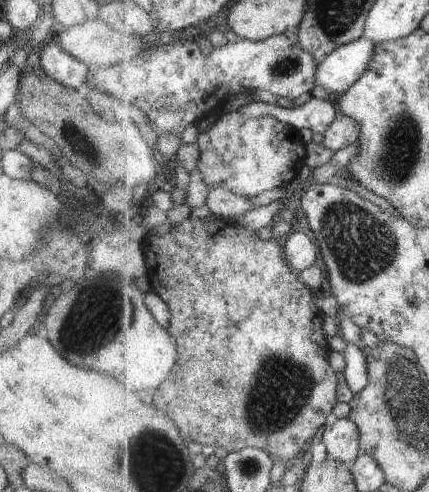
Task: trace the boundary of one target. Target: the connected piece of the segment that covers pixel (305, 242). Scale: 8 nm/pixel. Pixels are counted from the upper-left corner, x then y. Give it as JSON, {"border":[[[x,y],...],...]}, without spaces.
{"border":[[[297,228],[292,230],[292,234],[284,244],[284,253],[290,267],[296,272],[311,268],[319,258],[315,242]]]}

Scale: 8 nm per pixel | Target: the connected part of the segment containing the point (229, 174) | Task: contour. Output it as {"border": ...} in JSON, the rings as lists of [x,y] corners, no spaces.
{"border":[[[229,111],[217,118],[210,129],[199,134],[196,143],[200,151],[197,168],[207,188],[223,188],[236,195],[246,196],[247,199],[273,188],[288,189],[299,176],[301,168],[306,165],[306,142],[303,141],[299,129],[271,115],[246,118],[237,111]]]}

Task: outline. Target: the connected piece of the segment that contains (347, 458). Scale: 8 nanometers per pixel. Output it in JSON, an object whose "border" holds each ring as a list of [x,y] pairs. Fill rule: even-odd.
{"border":[[[349,415],[329,420],[321,441],[327,448],[328,456],[351,466],[361,454],[359,427]]]}

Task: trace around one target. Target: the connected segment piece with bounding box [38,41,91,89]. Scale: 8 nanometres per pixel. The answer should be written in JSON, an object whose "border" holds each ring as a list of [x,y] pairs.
{"border":[[[52,41],[41,47],[38,53],[38,66],[49,78],[67,88],[84,89],[85,76],[90,73],[87,70],[91,70],[86,64],[63,52]]]}

